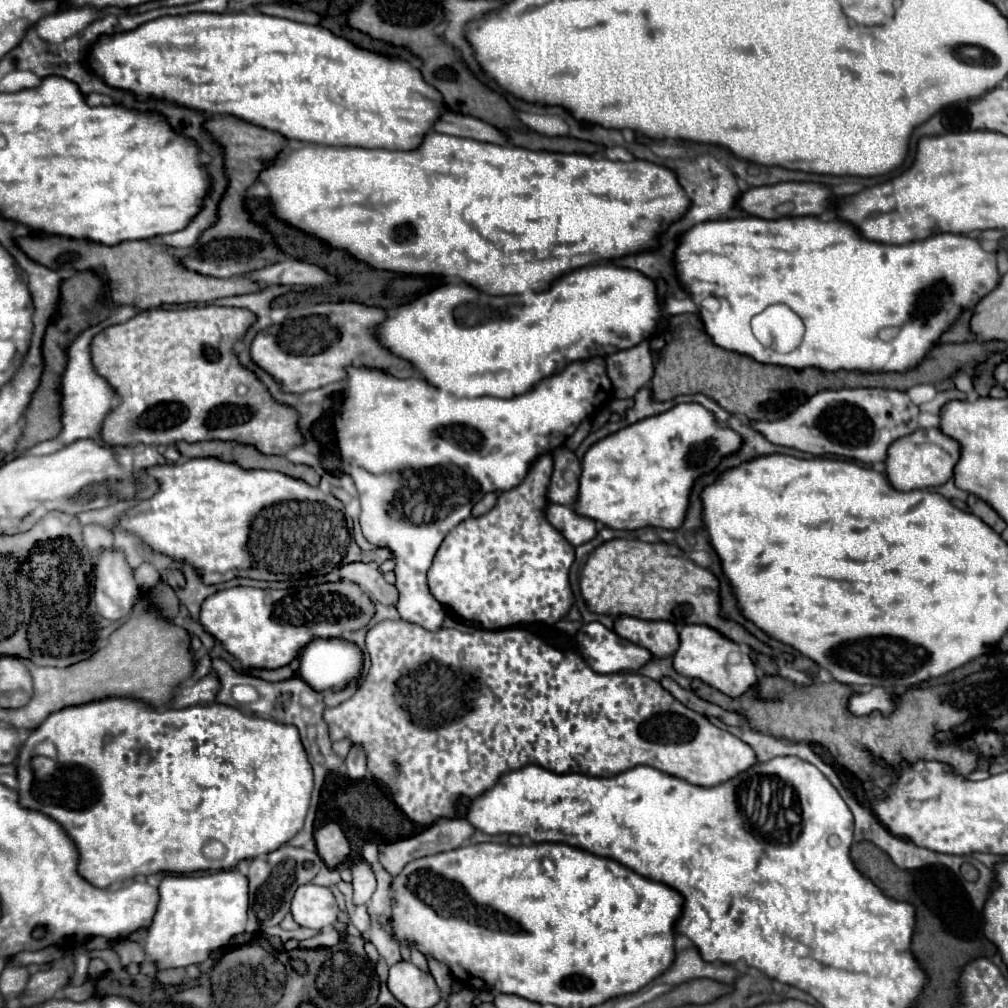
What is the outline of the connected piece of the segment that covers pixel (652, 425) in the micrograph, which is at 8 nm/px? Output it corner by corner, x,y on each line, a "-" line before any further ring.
697,402
677,404
671,410
639,420
591,446
583,458
581,488
575,510
581,516
603,522
615,530
637,530
645,526
677,530
687,514
689,496
699,476
715,470
727,456
733,456
741,450
743,438
727,424
719,422
713,412
703,408

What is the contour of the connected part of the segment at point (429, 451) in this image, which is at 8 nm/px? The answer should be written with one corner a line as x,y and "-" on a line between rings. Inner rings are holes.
595,356
585,362
569,364
561,374
541,380
527,394
501,400
491,396
481,398
461,398
443,396
435,386
423,378
395,378
387,372
377,372
377,368
347,368
349,388
345,390
345,400
339,406
335,418
337,444
345,464
347,474
357,480
363,472
373,476
373,488
361,490
361,528
363,536
375,544
393,550
395,554
395,576
399,590
399,616
407,622
419,624
425,630
437,632
443,626
445,608
429,592
425,574
433,562
433,556
443,542
449,528
457,526
471,516
473,500
481,500
487,492
503,492
521,484
529,472
529,464
541,456
541,452
553,452
565,444
565,440
577,430
577,426
595,416
599,408
613,400
611,380
605,372
605,358
-
399,472
407,488
401,492
391,492
391,474

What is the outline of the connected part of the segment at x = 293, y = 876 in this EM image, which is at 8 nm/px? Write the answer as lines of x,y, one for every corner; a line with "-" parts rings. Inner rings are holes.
291,844
281,846
279,850
265,854
265,856
257,856
251,866
249,866
249,896
251,896
251,904
249,904
249,926
261,930
263,926
277,926
291,910
291,900
293,900
293,892
301,886
311,882
319,870
323,868
323,860
317,852
305,850
305,848
295,848

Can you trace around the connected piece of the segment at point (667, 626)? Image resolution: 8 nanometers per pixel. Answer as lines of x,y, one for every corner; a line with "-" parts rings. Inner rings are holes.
619,616
615,620
615,632
637,646
651,650
655,658
671,656
679,646
677,628
665,620
653,622
633,616

